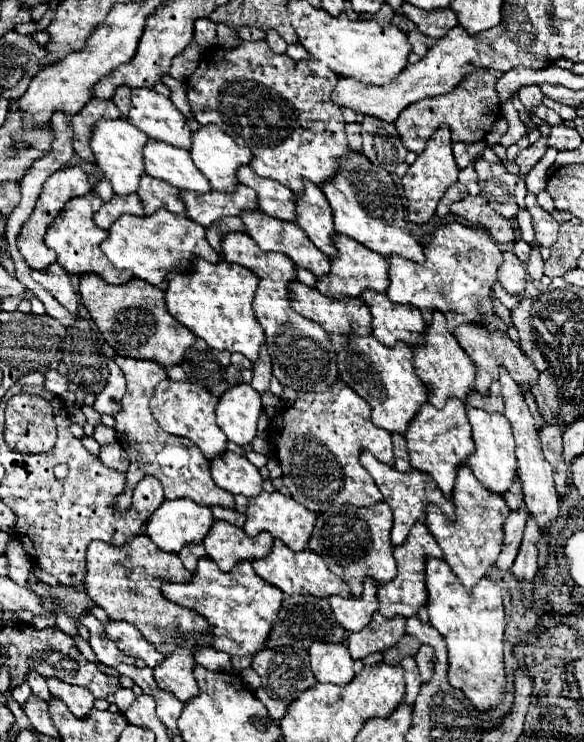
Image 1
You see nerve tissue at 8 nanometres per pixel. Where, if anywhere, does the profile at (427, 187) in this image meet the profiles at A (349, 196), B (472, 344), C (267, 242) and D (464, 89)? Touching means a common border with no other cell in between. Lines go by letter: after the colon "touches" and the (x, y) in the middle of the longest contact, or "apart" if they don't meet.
A: touches (406, 213)
B: apart
C: apart
D: touches (435, 131)

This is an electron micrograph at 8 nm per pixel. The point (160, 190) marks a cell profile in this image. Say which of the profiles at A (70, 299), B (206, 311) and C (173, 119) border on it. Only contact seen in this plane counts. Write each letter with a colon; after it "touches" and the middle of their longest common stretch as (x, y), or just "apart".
A: apart
B: apart
C: apart

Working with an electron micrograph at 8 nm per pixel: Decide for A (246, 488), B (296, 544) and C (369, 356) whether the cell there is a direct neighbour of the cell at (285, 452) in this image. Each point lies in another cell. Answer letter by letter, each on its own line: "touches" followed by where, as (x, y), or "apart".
A: apart
B: touches (302, 505)
C: touches (368, 404)

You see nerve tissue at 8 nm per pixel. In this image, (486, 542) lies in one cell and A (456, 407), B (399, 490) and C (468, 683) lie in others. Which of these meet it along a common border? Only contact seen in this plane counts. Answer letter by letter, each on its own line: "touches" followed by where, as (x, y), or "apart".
A: touches (455, 480)
B: touches (441, 511)
C: touches (459, 579)

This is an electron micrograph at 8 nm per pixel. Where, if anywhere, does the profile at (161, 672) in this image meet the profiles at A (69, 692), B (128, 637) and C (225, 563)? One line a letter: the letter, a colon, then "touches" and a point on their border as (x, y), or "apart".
A: apart
B: touches (160, 663)
C: apart

